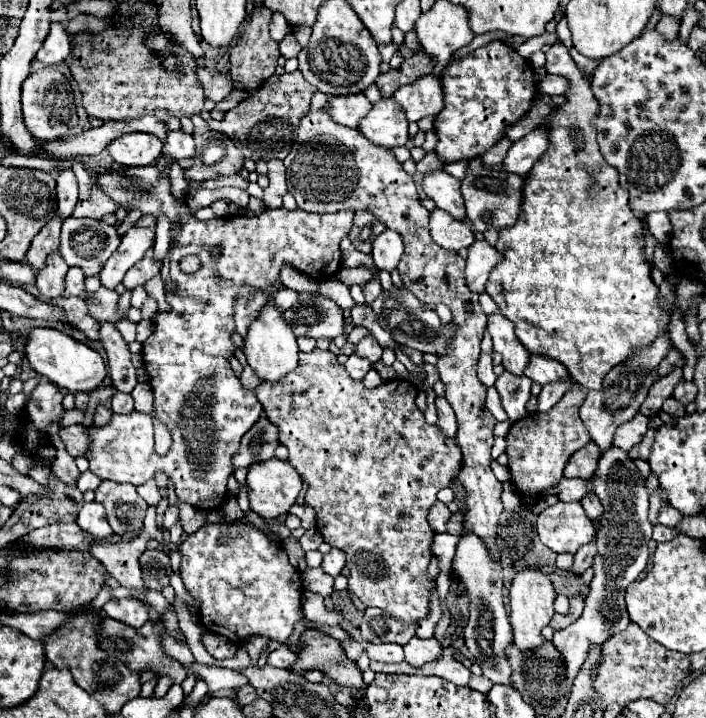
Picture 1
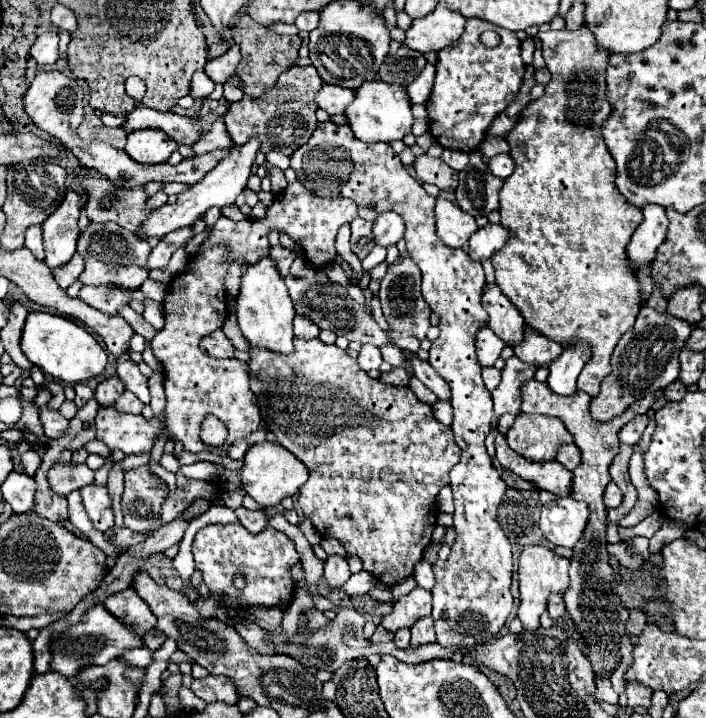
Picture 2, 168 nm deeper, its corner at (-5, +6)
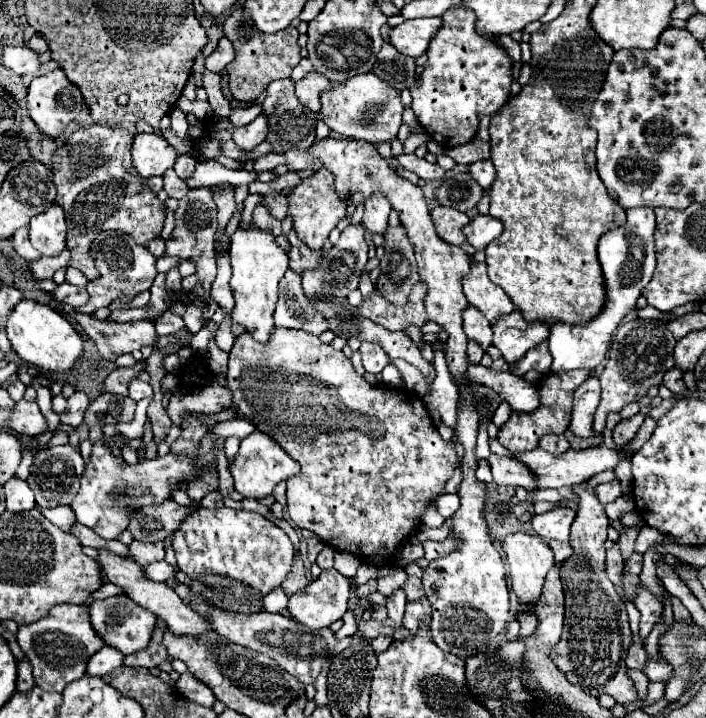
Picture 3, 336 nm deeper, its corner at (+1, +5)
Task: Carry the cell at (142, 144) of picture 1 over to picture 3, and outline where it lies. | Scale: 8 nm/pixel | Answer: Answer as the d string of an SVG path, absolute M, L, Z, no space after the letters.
M137 134L133 142L133 166L143 178L163 176L177 160L175 148L159 134Z

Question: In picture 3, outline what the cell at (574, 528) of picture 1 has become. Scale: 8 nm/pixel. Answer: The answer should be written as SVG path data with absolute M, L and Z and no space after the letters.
M553 508L549 512L535 514L531 526L543 540L567 542L573 520L575 520L575 512L571 508Z

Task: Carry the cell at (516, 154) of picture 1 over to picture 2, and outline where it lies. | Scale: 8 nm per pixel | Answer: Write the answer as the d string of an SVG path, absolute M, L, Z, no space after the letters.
M501 153L501 155L497 155L489 161L489 169L491 169L493 175L497 175L501 179L507 179L515 169L515 161L509 153Z

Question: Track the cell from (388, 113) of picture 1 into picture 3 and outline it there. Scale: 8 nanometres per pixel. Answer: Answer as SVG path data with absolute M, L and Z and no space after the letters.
M373 72L357 74L341 84L333 84L329 90L321 92L321 120L339 136L351 140L365 140L371 144L389 142L397 136L401 126L403 104L399 92L387 82L377 78Z

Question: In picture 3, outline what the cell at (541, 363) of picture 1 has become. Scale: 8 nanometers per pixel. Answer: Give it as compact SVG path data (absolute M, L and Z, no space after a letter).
M519 310L501 316L491 324L493 346L503 354L509 366L515 366L529 348L549 338L549 326L541 322L527 322Z

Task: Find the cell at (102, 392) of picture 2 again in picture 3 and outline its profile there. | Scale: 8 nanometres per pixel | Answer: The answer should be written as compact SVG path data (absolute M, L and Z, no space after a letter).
M143 360L137 364L137 366L133 366L133 368L117 368L115 372L111 372L109 376L107 376L107 380L105 380L105 384L103 384L103 392L113 392L113 394L129 394L127 392L127 388L129 388L129 382L133 380L133 378L137 378L139 376L139 372L143 372L145 368L143 368Z

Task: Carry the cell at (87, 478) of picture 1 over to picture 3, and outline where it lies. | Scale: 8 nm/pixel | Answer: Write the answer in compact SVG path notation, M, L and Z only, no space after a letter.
M71 444L65 446L51 446L41 452L37 452L33 464L31 464L31 474L27 478L27 484L35 492L35 500L39 508L57 508L57 506L69 506L73 502L73 496L79 490L79 480L83 476L83 456L79 448L73 448Z

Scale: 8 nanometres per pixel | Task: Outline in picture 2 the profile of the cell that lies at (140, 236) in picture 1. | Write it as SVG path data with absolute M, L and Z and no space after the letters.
M249 139L245 145L241 147L233 147L229 157L225 157L223 161L219 161L219 165L207 173L199 183L195 183L189 191L181 193L177 197L175 205L163 205L155 211L149 213L149 217L141 223L139 231L135 233L139 239L149 239L149 237L165 237L171 231L189 227L195 219L203 217L203 213L209 207L225 207L225 205L233 205L237 195L247 187L247 179L251 175L251 165L255 163L255 153L259 149L259 139Z

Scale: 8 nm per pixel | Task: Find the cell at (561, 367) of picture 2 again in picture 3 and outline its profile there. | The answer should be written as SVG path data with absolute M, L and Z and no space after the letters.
M629 208L627 222L601 236L601 242L597 244L597 252L603 272L603 286L605 286L603 310L595 318L583 324L565 324L565 322L551 324L549 328L551 330L549 350L553 356L551 372L567 372L575 368L595 370L605 360L615 328L635 308L637 298L641 296L643 288L649 284L655 272L657 252L655 252L653 234L655 234L653 208Z

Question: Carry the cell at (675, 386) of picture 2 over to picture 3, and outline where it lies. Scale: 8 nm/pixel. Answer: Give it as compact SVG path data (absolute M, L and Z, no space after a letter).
M671 368L669 372L665 372L665 378L663 378L663 386L667 386L675 396L681 396L685 394L685 382L683 382L683 370L681 368Z

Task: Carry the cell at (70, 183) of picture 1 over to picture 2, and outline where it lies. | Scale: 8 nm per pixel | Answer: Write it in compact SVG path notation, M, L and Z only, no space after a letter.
M67 191L63 203L43 227L43 245L45 245L45 263L51 269L63 267L71 261L79 237L79 211L81 211L81 195L77 191Z

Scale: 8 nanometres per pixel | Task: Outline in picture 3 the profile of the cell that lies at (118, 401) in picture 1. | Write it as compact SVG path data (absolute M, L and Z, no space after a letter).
M101 394L95 402L89 404L85 412L85 422L87 426L99 424L121 424L121 422L131 422L135 416L135 402L129 396L119 396L119 394Z

